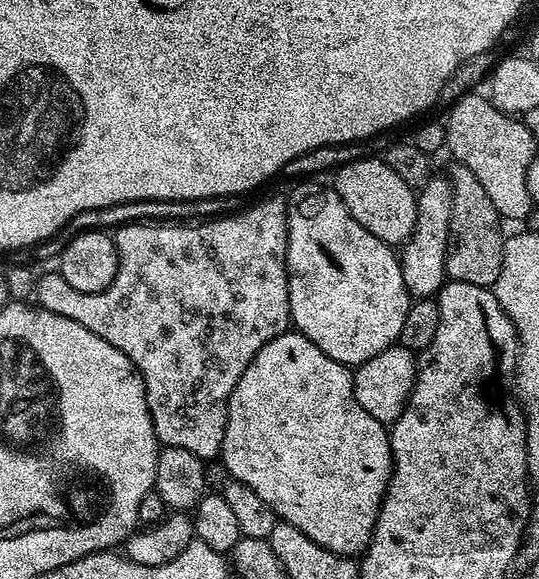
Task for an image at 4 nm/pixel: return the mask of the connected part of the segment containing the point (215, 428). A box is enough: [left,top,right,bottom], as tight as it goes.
[33,197,291,459]

